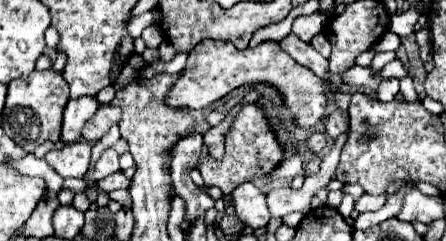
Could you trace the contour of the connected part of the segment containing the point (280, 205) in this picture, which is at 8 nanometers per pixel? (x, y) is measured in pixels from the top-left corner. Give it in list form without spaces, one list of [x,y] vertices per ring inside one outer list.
[[[341,134],[335,138],[333,148],[323,156],[321,170],[315,176],[307,176],[301,190],[293,190],[293,188],[271,190],[267,194],[267,206],[269,206],[271,216],[285,216],[289,212],[307,214],[311,210],[311,198],[317,194],[319,188],[327,186],[329,180],[333,178],[345,142],[347,142],[347,134]]]

